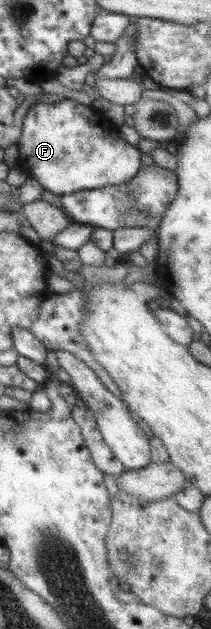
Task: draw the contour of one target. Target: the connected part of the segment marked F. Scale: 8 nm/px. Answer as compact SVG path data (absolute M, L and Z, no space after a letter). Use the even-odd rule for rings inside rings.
M68 98L60 102L31 104L23 115L16 146L21 171L37 180L45 190L59 196L125 184L142 166L140 150L119 136L118 126L104 119L95 108Z

